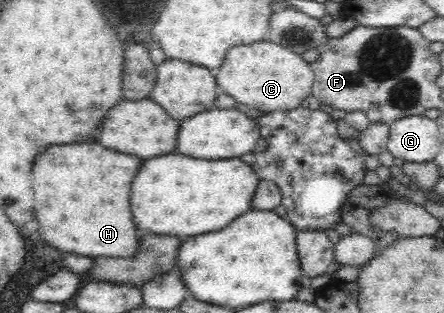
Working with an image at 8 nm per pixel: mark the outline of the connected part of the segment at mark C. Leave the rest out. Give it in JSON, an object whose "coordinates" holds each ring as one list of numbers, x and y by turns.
{"coordinates":[[269,40,229,48,222,64,215,70,218,89,242,103,261,110,291,111,301,106,302,100,311,96,314,73,308,62,281,44]]}

